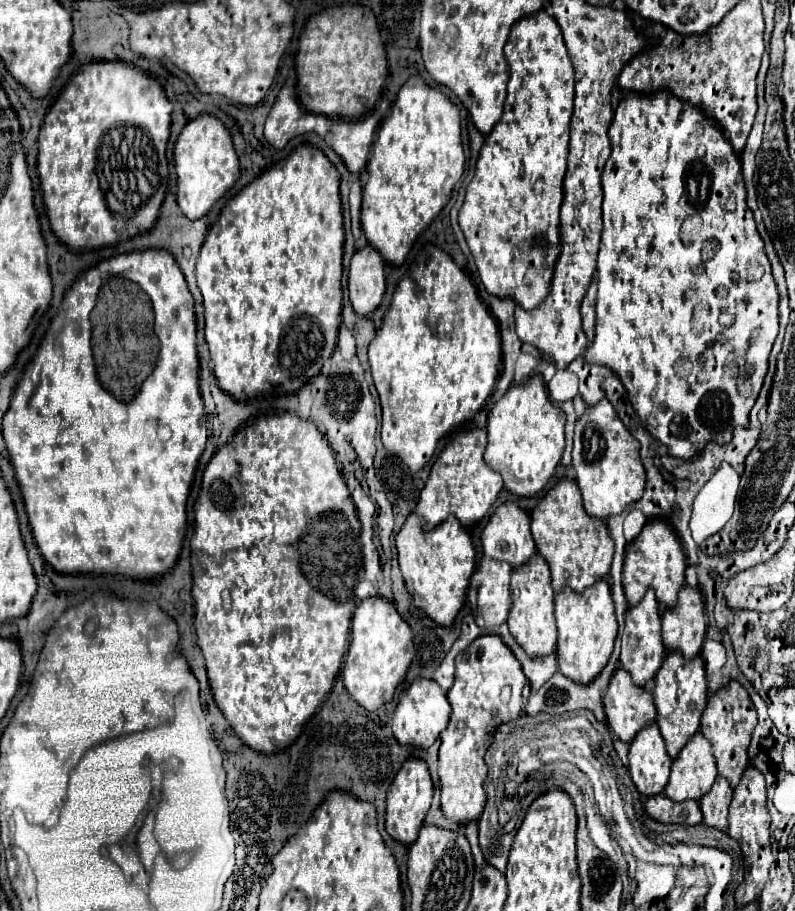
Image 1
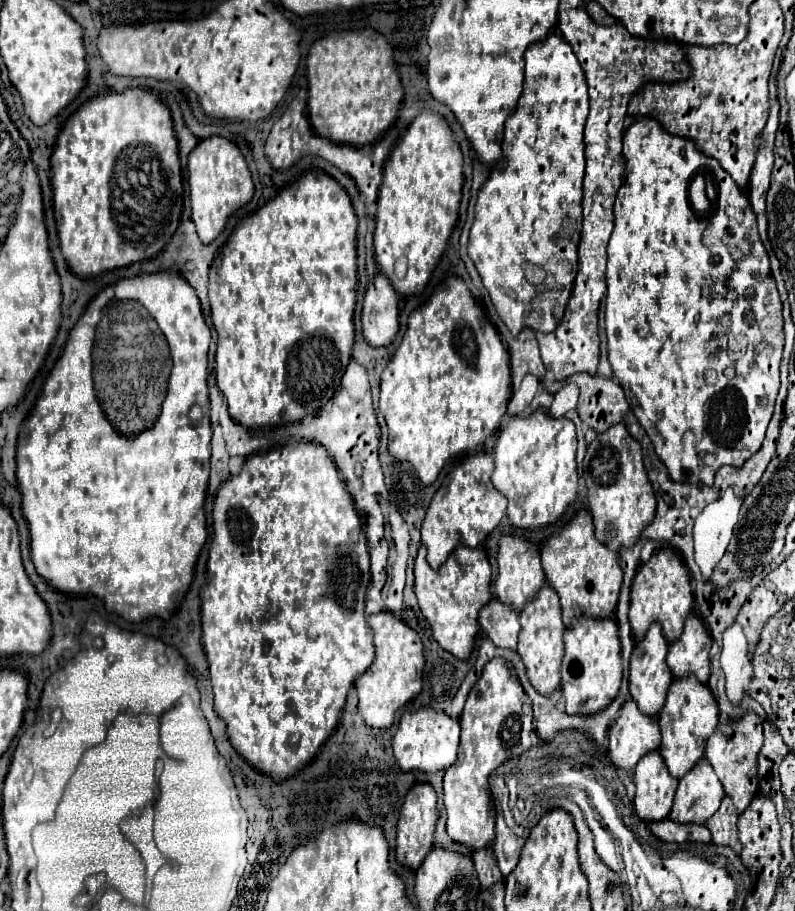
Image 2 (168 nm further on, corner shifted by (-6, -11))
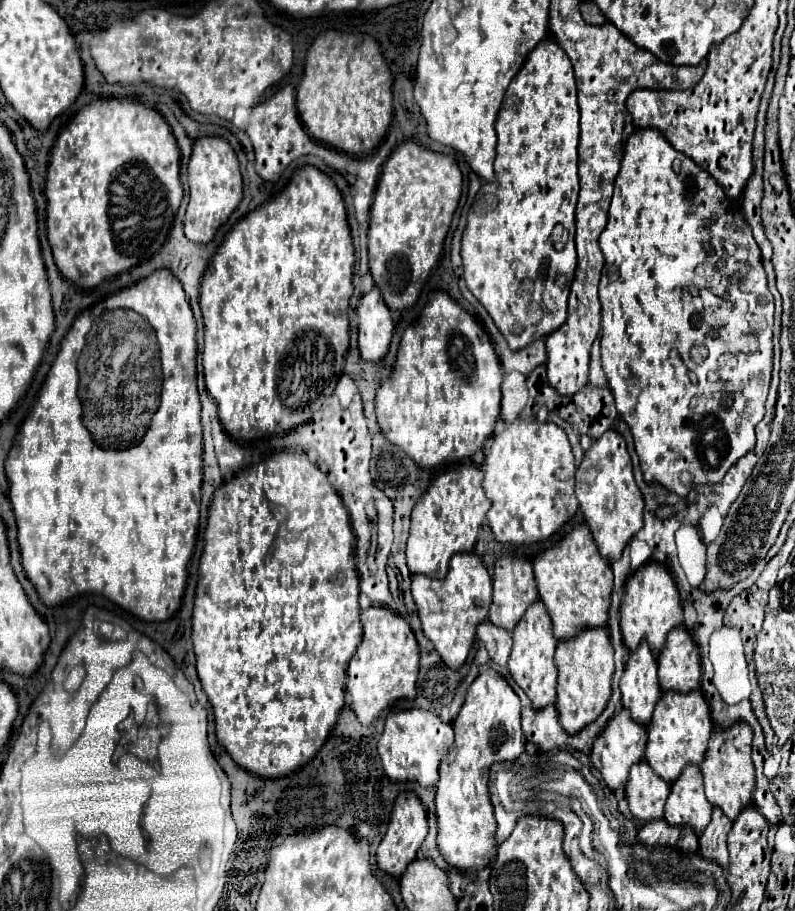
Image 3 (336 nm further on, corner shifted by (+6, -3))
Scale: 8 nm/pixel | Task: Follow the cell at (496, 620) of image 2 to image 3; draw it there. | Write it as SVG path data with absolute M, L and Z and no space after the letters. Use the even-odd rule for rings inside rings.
M482 622L478 626L478 640L486 646L490 658L498 664L498 666L506 666L510 652L512 652L512 634L504 628L498 628L490 622Z

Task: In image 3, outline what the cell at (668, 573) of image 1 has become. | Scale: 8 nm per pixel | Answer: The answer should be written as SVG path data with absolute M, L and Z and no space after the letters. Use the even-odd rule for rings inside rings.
M652 560L644 564L636 574L632 574L626 584L624 600L620 606L622 640L630 652L634 652L642 640L648 642L652 652L660 652L666 644L668 632L678 626L682 626L682 604L676 582L664 564Z

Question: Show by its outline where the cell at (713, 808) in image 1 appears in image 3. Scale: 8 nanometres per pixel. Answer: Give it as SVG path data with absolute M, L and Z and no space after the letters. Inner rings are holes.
M714 808L712 822L708 828L700 834L700 854L708 860L714 860L724 870L728 868L728 848L726 848L726 836L732 828L732 822L720 812L720 808Z

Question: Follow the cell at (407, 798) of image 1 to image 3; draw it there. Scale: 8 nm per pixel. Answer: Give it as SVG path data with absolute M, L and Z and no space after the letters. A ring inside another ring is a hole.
M402 792L394 802L388 832L384 834L384 838L382 838L382 842L380 842L378 850L376 850L378 868L384 870L386 874L394 876L394 878L400 878L404 868L418 856L418 848L422 846L426 834L428 834L426 808L422 806L422 802L418 800L418 796L414 792Z

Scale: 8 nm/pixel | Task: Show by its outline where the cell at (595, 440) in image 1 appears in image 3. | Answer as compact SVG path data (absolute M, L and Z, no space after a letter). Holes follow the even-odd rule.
M604 432L604 436L594 440L592 448L584 452L584 460L576 470L576 494L600 554L610 562L616 560L632 536L642 528L644 510L644 498L634 482L630 454L626 450L624 438L618 432Z

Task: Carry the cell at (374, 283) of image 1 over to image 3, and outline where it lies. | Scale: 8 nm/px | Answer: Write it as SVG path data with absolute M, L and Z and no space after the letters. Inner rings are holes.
M374 286L368 294L360 298L358 318L360 318L358 326L360 356L376 364L376 360L382 360L388 354L390 340L394 334L392 314L384 304L378 286Z

